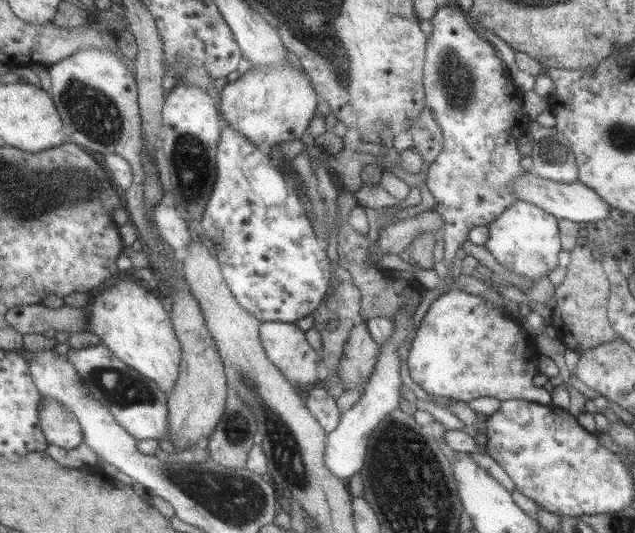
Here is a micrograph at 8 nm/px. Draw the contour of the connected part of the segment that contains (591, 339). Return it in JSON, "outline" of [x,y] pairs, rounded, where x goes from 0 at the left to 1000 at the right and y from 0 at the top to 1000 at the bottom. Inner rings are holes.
{"outline":[[[910,445],[896,482],[890,518],[885,529],[872,538],[874,574],[868,580],[866,610],[877,621],[877,638],[893,653],[913,662],[931,651],[965,640],[975,629],[961,612],[954,593],[961,535],[945,490],[931,478],[926,448]]]}

